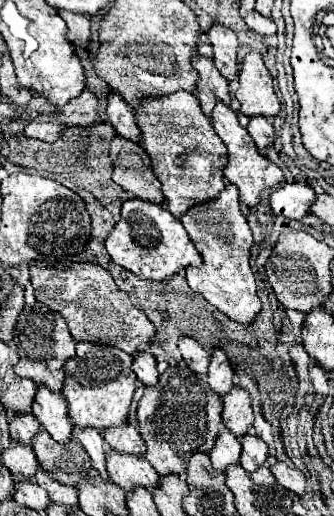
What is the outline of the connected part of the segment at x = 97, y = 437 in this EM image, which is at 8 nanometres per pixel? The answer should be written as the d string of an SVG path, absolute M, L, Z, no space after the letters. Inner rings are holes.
M73 425L73 437L79 439L83 449L89 453L89 457L93 461L93 467L101 473L101 477L105 481L109 481L109 473L105 469L105 449L107 449L107 443L105 443L103 435L97 429L81 429L79 425Z

